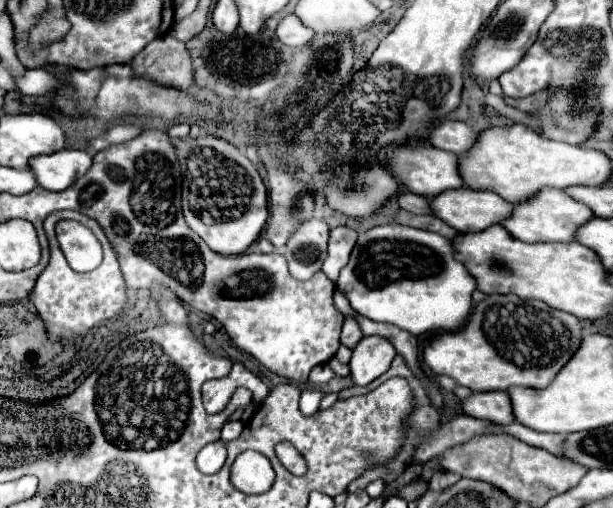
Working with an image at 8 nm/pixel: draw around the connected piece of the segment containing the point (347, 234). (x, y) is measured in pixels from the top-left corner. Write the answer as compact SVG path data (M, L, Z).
M338 226L330 230L330 242L328 242L328 258L322 266L322 272L330 280L338 280L340 270L348 264L350 252L358 240L358 232L348 226Z

